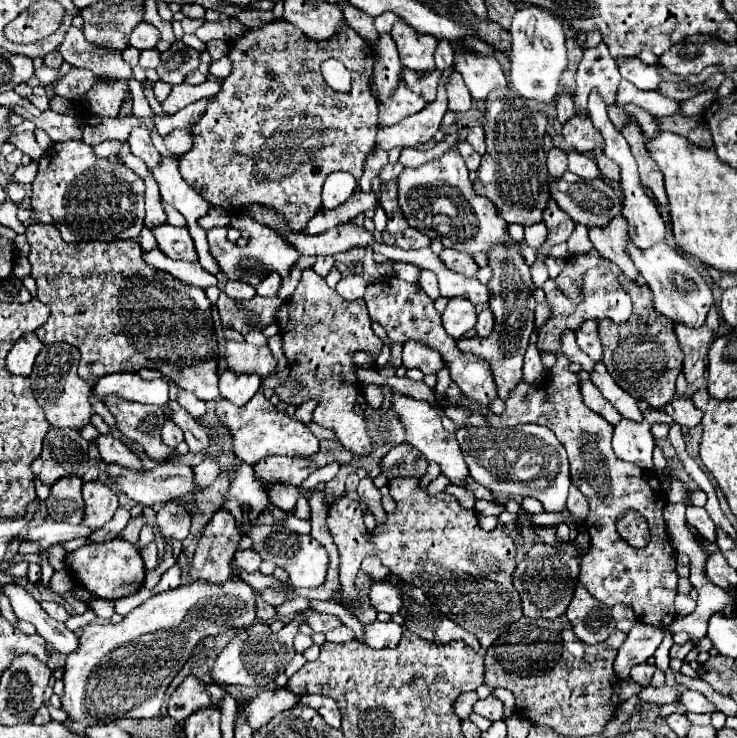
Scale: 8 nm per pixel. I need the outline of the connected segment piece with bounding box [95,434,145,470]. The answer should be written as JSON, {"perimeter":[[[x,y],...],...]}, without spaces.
{"perimeter":[[[111,434],[109,436],[99,436],[95,440],[95,444],[99,446],[103,462],[107,462],[107,464],[109,462],[111,464],[119,464],[119,466],[125,466],[129,470],[145,470],[141,458],[135,452],[131,452],[121,440],[113,438]]]}

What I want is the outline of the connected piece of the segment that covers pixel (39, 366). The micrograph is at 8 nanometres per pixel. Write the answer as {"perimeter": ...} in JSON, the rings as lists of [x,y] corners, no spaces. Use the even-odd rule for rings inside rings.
{"perimeter":[[[63,342],[43,346],[35,358],[35,366],[29,376],[33,394],[35,394],[35,400],[39,402],[39,406],[43,406],[49,424],[55,428],[81,430],[91,420],[93,410],[91,410],[89,398],[87,398],[91,386],[87,380],[79,378],[77,366],[79,366],[79,350],[75,350],[75,346],[63,344]]]}

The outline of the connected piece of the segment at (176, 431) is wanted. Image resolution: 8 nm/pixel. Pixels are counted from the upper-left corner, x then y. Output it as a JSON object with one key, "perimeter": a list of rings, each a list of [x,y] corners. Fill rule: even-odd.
{"perimeter":[[[167,420],[165,426],[163,426],[163,430],[161,430],[161,440],[163,440],[167,446],[175,448],[179,442],[183,442],[183,430],[181,430],[173,420]]]}

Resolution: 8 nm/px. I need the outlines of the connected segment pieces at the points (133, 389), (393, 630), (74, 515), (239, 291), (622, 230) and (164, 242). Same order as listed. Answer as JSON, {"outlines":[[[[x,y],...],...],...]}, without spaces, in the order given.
{"outlines":[[[[109,374],[95,382],[93,392],[103,398],[107,394],[117,394],[121,398],[142,404],[165,406],[169,396],[169,384],[165,378],[143,380],[137,374]]],[[[373,622],[365,626],[365,644],[371,648],[395,648],[401,640],[403,628],[395,622]]],[[[67,476],[51,486],[51,494],[45,500],[47,514],[55,522],[81,524],[83,522],[83,498],[81,498],[81,478]]],[[[229,280],[225,284],[225,294],[233,300],[251,300],[255,296],[255,288],[253,286],[247,286],[243,282],[235,282],[235,280]]],[[[617,216],[615,220],[611,220],[611,226],[591,228],[589,238],[595,250],[609,262],[617,264],[627,280],[637,280],[639,270],[635,268],[631,256],[627,254],[629,234],[627,234],[627,220],[623,216]]],[[[163,224],[163,226],[151,228],[151,232],[157,238],[159,250],[169,258],[173,252],[175,260],[189,260],[189,262],[197,260],[197,252],[187,228],[175,228],[171,224]]]]}

